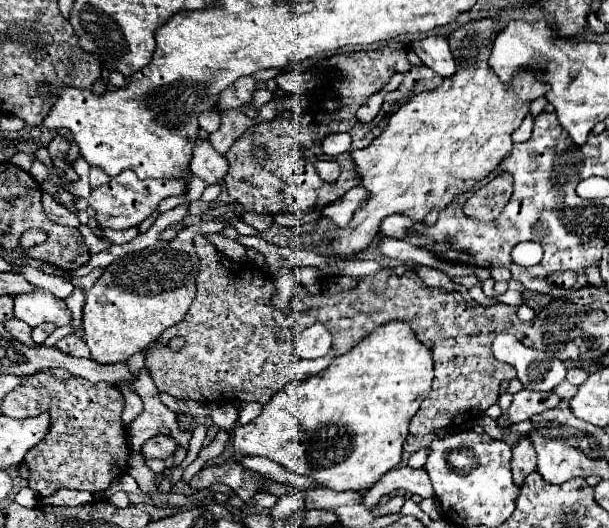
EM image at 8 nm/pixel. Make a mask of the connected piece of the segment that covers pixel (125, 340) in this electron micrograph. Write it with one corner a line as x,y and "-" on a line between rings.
208,219
202,223
196,223
192,227
184,227
172,241
158,241
156,245
128,253
114,263
110,263
100,279
94,283
94,287
86,293
86,305
84,305
84,341
90,347
92,359
98,363
124,363
128,357
134,353
142,351
148,347
156,337
176,325
178,321
184,319
188,313
194,295
196,295
196,277
198,277
198,255
194,251
192,239
200,233
212,233
212,231
222,231
228,223
224,219

